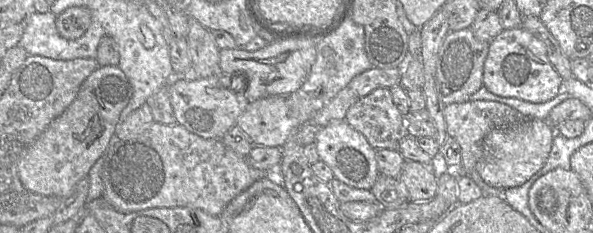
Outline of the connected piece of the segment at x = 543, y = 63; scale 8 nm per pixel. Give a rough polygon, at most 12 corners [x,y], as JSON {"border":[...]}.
{"border":[[523,27],[489,43],[483,85],[544,103],[563,91],[545,44]]}

